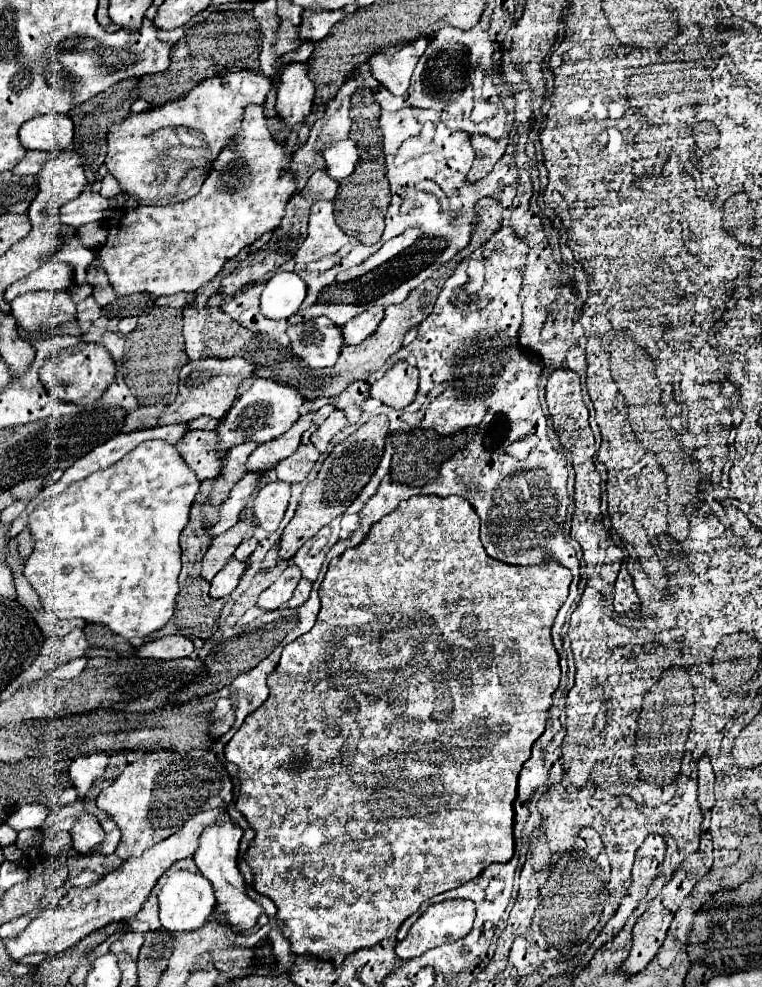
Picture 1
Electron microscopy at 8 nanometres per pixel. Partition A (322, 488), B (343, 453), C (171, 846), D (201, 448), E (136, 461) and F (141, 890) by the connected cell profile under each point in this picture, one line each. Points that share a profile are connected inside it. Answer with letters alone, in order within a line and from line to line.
A B
C F
D
E

